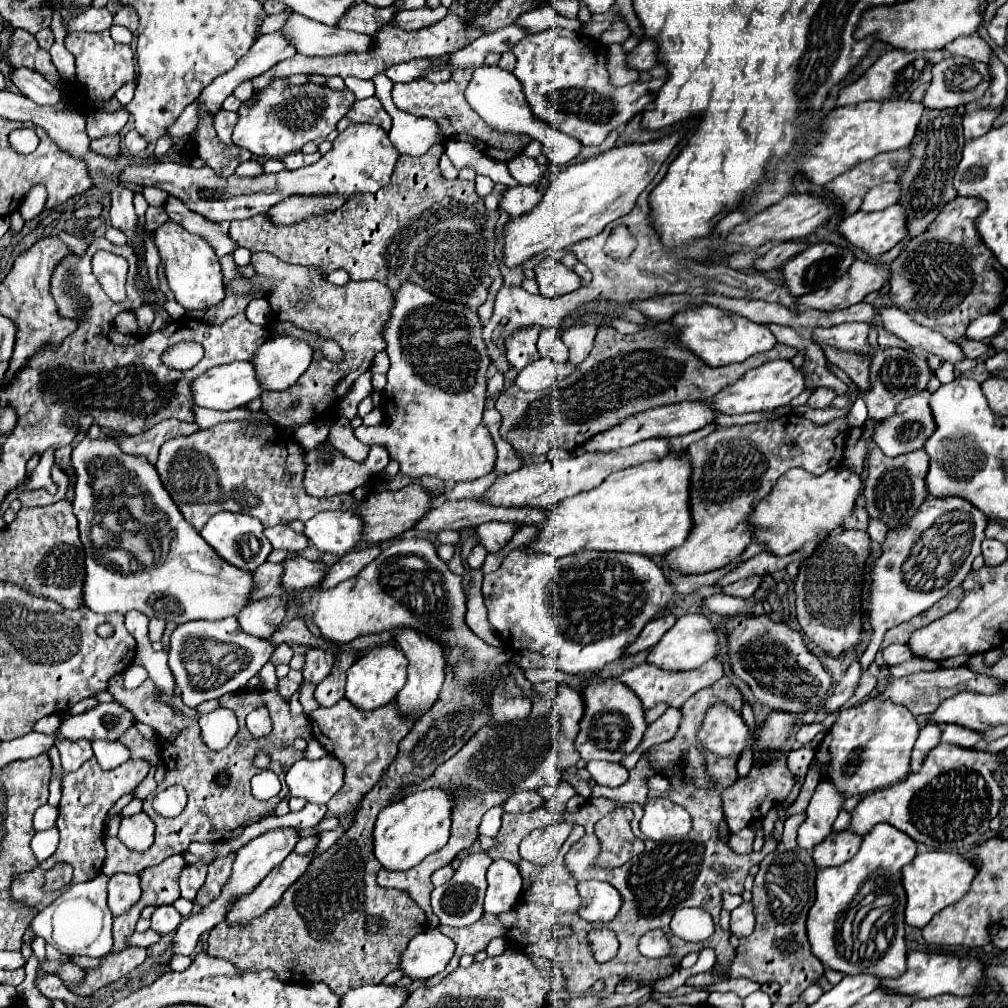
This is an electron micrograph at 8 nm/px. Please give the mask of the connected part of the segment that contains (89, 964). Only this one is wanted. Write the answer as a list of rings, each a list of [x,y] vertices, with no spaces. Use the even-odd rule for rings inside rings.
[[[74,955],[70,957],[70,961],[82,969],[96,969],[106,957],[100,957],[100,959],[94,959],[94,957],[80,957],[80,955]]]

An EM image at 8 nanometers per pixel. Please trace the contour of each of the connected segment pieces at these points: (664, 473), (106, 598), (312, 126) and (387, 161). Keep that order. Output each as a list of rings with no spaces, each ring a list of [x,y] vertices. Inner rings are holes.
[[[686,451],[666,455],[656,463],[642,463],[616,471],[598,487],[568,497],[550,511],[540,535],[528,545],[532,551],[546,551],[564,557],[582,549],[626,551],[660,557],[680,547],[694,529],[690,509],[692,461]]]
[[[100,437],[100,439],[84,439],[74,451],[72,451],[72,466],[76,474],[75,497],[72,503],[74,515],[78,519],[80,539],[86,537],[84,549],[86,549],[86,583],[84,583],[84,605],[92,609],[94,613],[126,613],[130,609],[136,609],[148,617],[160,617],[170,619],[174,623],[186,623],[192,619],[223,619],[229,616],[236,616],[246,605],[254,601],[254,593],[258,591],[254,583],[254,575],[248,571],[240,571],[238,567],[232,567],[228,561],[220,559],[208,543],[200,537],[200,533],[184,519],[168,491],[164,489],[160,475],[148,459],[142,455],[128,455],[124,453],[116,439]],[[80,453],[100,453],[90,463],[80,463]],[[108,455],[112,457],[108,457]],[[96,459],[118,459],[126,469],[134,471],[140,479],[140,485],[148,491],[154,507],[162,511],[168,517],[170,523],[170,549],[166,553],[166,559],[146,567],[138,569],[134,573],[124,573],[116,567],[106,567],[100,563],[98,553],[90,539],[90,529],[94,525],[94,493],[90,487],[90,473],[88,467],[96,465]],[[80,495],[80,501],[78,501]]]
[[[274,81],[266,89],[258,91],[258,101],[250,107],[242,105],[238,109],[238,125],[234,127],[232,141],[238,147],[252,151],[254,155],[284,157],[288,153],[300,151],[308,141],[326,139],[336,123],[350,111],[354,103],[354,93],[350,89],[332,91],[326,85],[286,85],[284,81]]]
[[[358,123],[344,129],[336,139],[334,147],[322,155],[322,159],[314,165],[296,169],[296,171],[280,171],[276,175],[260,175],[256,179],[244,179],[232,175],[228,179],[218,177],[210,167],[192,167],[174,161],[160,161],[158,165],[146,167],[126,167],[122,171],[122,183],[134,183],[140,187],[158,187],[168,195],[178,197],[190,211],[200,213],[202,217],[222,223],[222,221],[236,221],[248,219],[250,215],[268,213],[272,205],[288,195],[320,195],[320,193],[338,193],[338,195],[352,195],[352,193],[376,193],[390,181],[394,165],[400,153],[388,139],[388,133],[372,123]]]

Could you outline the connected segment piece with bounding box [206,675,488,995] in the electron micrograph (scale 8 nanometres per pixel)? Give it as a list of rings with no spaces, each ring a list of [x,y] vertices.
[[[446,675],[446,681],[442,685],[442,691],[438,695],[438,701],[430,707],[430,711],[416,723],[416,727],[400,741],[400,751],[394,763],[384,773],[384,779],[368,791],[364,797],[364,803],[354,817],[352,827],[322,855],[318,855],[306,869],[306,873],[284,893],[282,901],[272,907],[272,911],[260,915],[260,919],[254,919],[250,927],[228,927],[226,923],[220,923],[214,927],[212,935],[208,937],[208,949],[206,953],[210,957],[228,959],[238,969],[272,969],[280,981],[288,983],[326,983],[334,993],[344,995],[350,989],[368,985],[368,983],[380,983],[390,971],[400,967],[400,957],[408,947],[408,941],[416,937],[420,931],[426,929],[428,921],[424,911],[416,907],[416,901],[408,895],[408,891],[400,889],[384,889],[376,883],[376,873],[380,869],[380,863],[374,857],[374,823],[378,813],[394,803],[396,797],[402,799],[402,791],[408,785],[418,785],[420,781],[428,779],[428,775],[434,773],[434,769],[450,759],[456,751],[464,747],[464,743],[488,721],[488,707],[484,699],[476,693],[474,687],[462,685],[452,681],[450,675]]]

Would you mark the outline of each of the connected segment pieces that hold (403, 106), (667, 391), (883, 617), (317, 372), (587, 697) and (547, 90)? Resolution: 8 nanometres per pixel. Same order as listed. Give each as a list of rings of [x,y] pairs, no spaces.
[[[456,71],[456,75],[452,75],[450,81],[446,83],[428,83],[428,81],[410,81],[410,83],[394,83],[392,89],[392,101],[400,111],[406,111],[410,115],[416,117],[428,117],[438,125],[438,137],[442,139],[442,145],[448,143],[450,139],[454,141],[468,141],[472,143],[480,153],[488,155],[490,159],[496,161],[510,161],[516,155],[522,153],[522,149],[530,143],[530,139],[526,135],[504,135],[498,133],[496,129],[488,127],[480,115],[476,115],[476,111],[472,111],[472,107],[466,103],[464,99],[464,89],[470,81],[472,71]]]
[[[602,325],[598,327],[594,349],[572,375],[536,393],[524,393],[512,385],[500,393],[494,409],[502,415],[502,439],[508,441],[518,455],[542,455],[554,447],[576,451],[594,435],[616,427],[636,413],[680,401],[708,401],[724,387],[736,383],[746,371],[766,361],[792,359],[794,355],[794,347],[776,343],[770,351],[752,355],[742,363],[710,369],[684,347],[674,345],[662,331],[642,329],[632,335],[622,335],[614,327]]]
[[[928,497],[918,513],[914,515],[910,525],[904,525],[902,529],[894,529],[888,531],[888,539],[882,547],[882,555],[876,559],[874,571],[872,571],[872,587],[870,587],[870,623],[872,623],[872,639],[870,645],[866,649],[866,653],[860,657],[862,667],[868,667],[868,663],[872,663],[872,659],[876,657],[882,637],[890,627],[896,627],[924,611],[928,611],[938,599],[942,599],[948,591],[952,591],[954,587],[958,587],[964,577],[972,571],[972,561],[980,555],[980,543],[984,541],[984,529],[988,525],[988,517],[974,507],[968,499],[964,497]]]
[[[266,251],[252,253],[250,263],[254,267],[254,275],[249,279],[234,279],[228,285],[228,289],[241,294],[262,291],[272,305],[272,314],[276,321],[290,321],[302,329],[320,333],[322,337],[334,337],[340,343],[340,347],[344,349],[344,363],[332,365],[324,359],[320,349],[313,347],[314,353],[310,367],[306,369],[304,375],[300,375],[300,379],[292,387],[288,387],[284,391],[268,391],[262,395],[262,411],[266,411],[272,417],[272,421],[276,421],[280,427],[300,427],[300,425],[306,425],[308,421],[312,421],[314,417],[322,417],[330,409],[334,409],[336,401],[340,401],[350,391],[352,383],[362,373],[366,373],[370,369],[376,353],[384,351],[384,339],[380,339],[380,323],[384,323],[384,315],[388,315],[388,291],[390,289],[384,287],[384,283],[380,283],[380,281],[348,281],[346,285],[332,285],[322,277],[318,267],[290,265]]]
[[[564,675],[562,679],[576,679],[582,685],[582,697],[584,697],[584,715],[580,721],[580,733],[574,741],[574,747],[584,761],[602,759],[602,761],[616,761],[620,763],[626,755],[636,751],[636,747],[642,743],[642,737],[648,729],[646,723],[646,711],[636,697],[636,693],[626,687],[624,683],[610,679],[604,683],[604,679],[586,679],[586,677],[574,677]]]
[[[546,29],[542,33],[526,35],[520,43],[512,47],[512,53],[516,55],[516,69],[514,75],[522,81],[526,101],[532,109],[532,113],[544,121],[548,121],[552,127],[556,127],[562,133],[568,133],[576,137],[582,145],[600,145],[606,135],[630,121],[636,113],[640,113],[650,101],[654,101],[658,89],[664,85],[666,79],[652,79],[648,83],[630,83],[628,87],[608,87],[608,71],[606,71],[606,47],[588,35],[580,35],[568,29]]]

